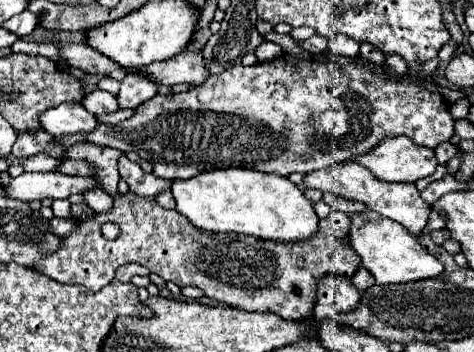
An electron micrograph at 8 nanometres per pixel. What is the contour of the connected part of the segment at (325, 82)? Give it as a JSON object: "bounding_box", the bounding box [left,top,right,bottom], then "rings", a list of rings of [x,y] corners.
{"bounding_box":[56,54,454,178],"rings":[[[282,54],[268,62],[254,66],[236,64],[222,74],[210,76],[200,88],[190,88],[180,94],[156,94],[152,100],[140,104],[136,114],[116,126],[100,124],[92,136],[62,136],[56,138],[64,146],[80,140],[118,148],[122,152],[136,152],[154,164],[154,174],[164,178],[192,178],[206,170],[216,168],[252,168],[266,174],[288,176],[292,172],[308,174],[346,162],[360,152],[368,152],[386,136],[408,136],[416,144],[436,148],[454,135],[454,120],[448,114],[448,102],[434,92],[406,82],[402,76],[392,74],[390,80],[380,78],[368,68],[358,64],[322,64],[314,58],[296,58]]]}

